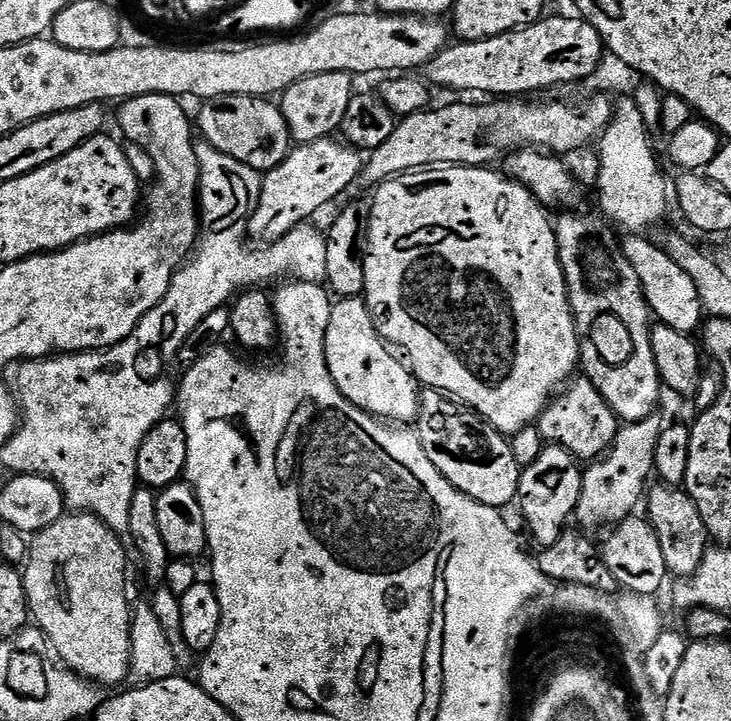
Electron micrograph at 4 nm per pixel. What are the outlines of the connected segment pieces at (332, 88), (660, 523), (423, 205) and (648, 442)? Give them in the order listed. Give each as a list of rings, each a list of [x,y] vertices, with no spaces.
[[[350,72],[314,74],[310,78],[302,78],[302,82],[294,82],[294,86],[283,92],[278,103],[296,144],[327,140],[336,134],[340,127],[340,131],[345,127],[350,116],[348,107],[354,95],[352,83],[354,77]]]
[[[659,486],[647,493],[647,519],[658,534],[658,542],[662,546],[662,558],[666,558],[669,573],[676,578],[691,578],[702,566],[702,558],[708,553],[710,537],[706,530],[706,522],[702,522],[702,514],[698,514],[698,506],[691,500],[687,492],[680,486]]]
[[[441,166],[418,172],[405,172],[403,176],[393,176],[391,180],[385,180],[379,185],[375,189],[376,197],[370,200],[368,247],[364,257],[366,282],[362,299],[368,305],[368,312],[381,337],[389,345],[397,344],[401,348],[399,351],[406,357],[412,375],[421,385],[429,384],[440,392],[461,396],[468,403],[465,405],[475,409],[492,427],[500,429],[505,434],[515,434],[535,425],[544,415],[553,397],[569,383],[573,375],[571,372],[574,370],[576,372],[580,364],[582,336],[579,336],[581,333],[578,331],[568,301],[567,280],[560,264],[556,230],[553,221],[551,219],[548,221],[549,213],[545,205],[532,195],[529,188],[509,180],[507,175],[499,171],[498,173],[492,171],[496,170],[488,166],[483,168]]]
[[[656,418],[625,423],[611,448],[583,469],[581,497],[578,498],[574,516],[585,524],[585,529],[600,528],[603,524],[621,524],[635,513],[632,511],[639,504],[641,507],[646,496],[644,480],[654,476],[654,450],[658,450],[661,427],[661,421],[656,421]]]

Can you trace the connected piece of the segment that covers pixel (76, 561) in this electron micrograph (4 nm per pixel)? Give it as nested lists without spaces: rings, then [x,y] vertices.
[[[88,512],[65,514],[48,529],[36,533],[22,568],[26,598],[35,627],[48,637],[56,655],[70,671],[97,686],[127,681],[131,670],[134,608],[128,605],[128,584],[124,581],[128,556],[120,540],[123,540],[121,533]]]

